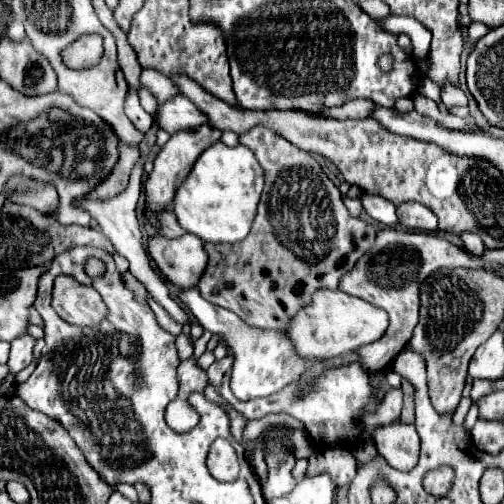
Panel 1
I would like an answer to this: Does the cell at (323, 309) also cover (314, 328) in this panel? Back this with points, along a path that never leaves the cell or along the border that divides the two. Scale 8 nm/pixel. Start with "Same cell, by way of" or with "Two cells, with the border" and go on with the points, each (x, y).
Same cell, by way of (321, 320)

